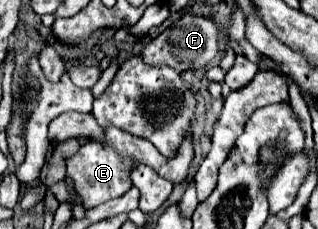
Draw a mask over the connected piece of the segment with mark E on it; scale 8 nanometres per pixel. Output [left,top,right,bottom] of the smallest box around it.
[65,127,193,209]

